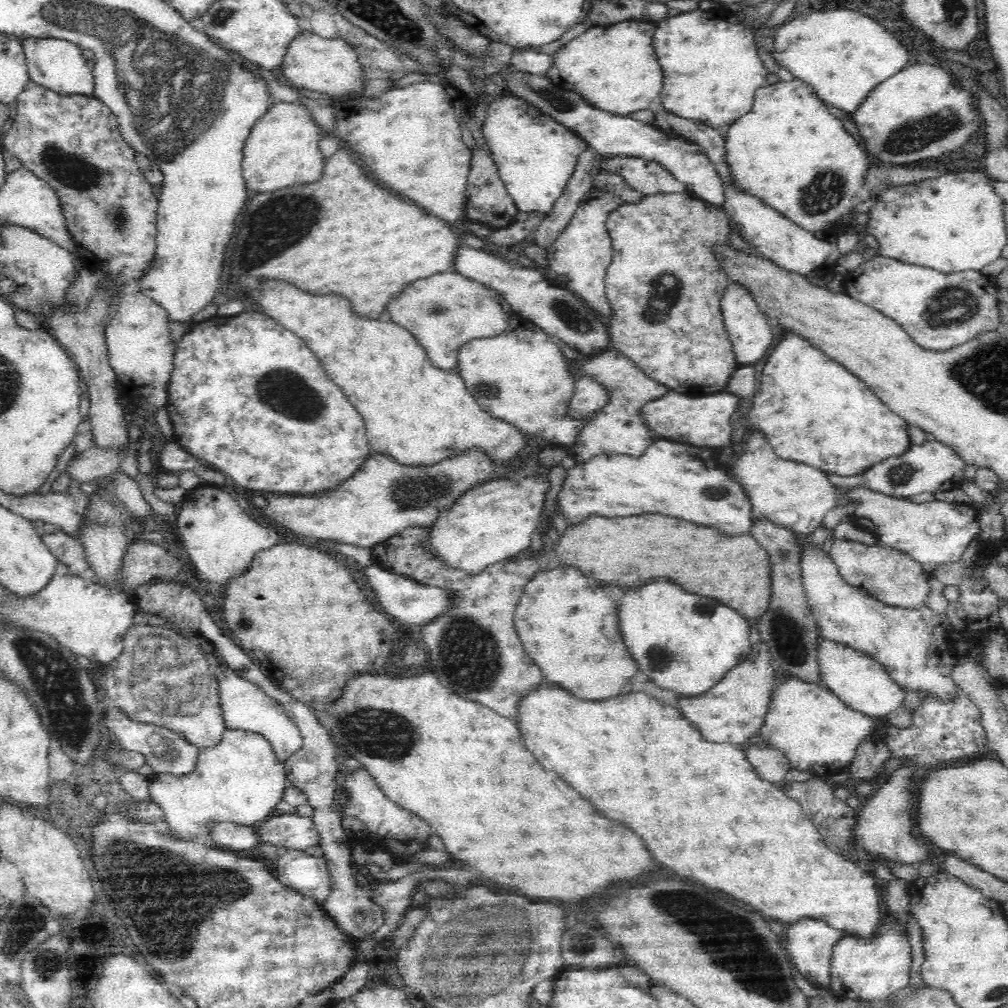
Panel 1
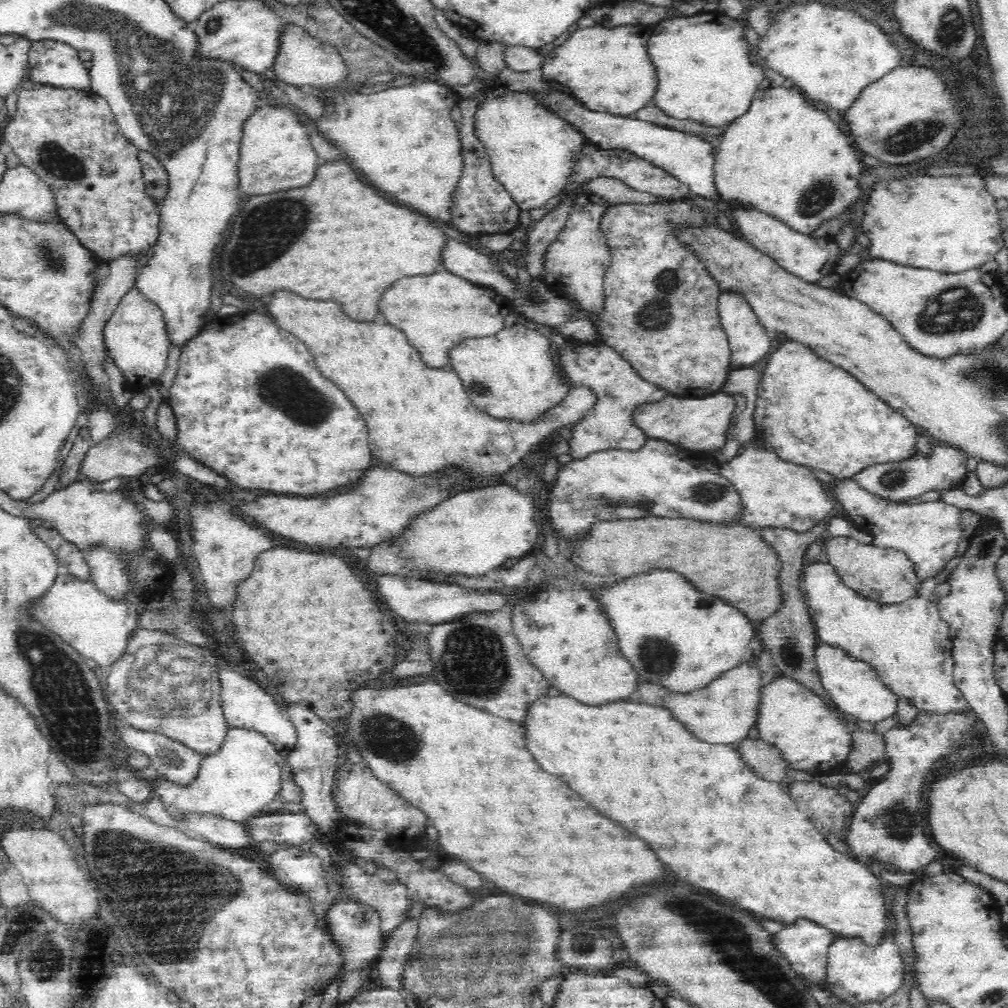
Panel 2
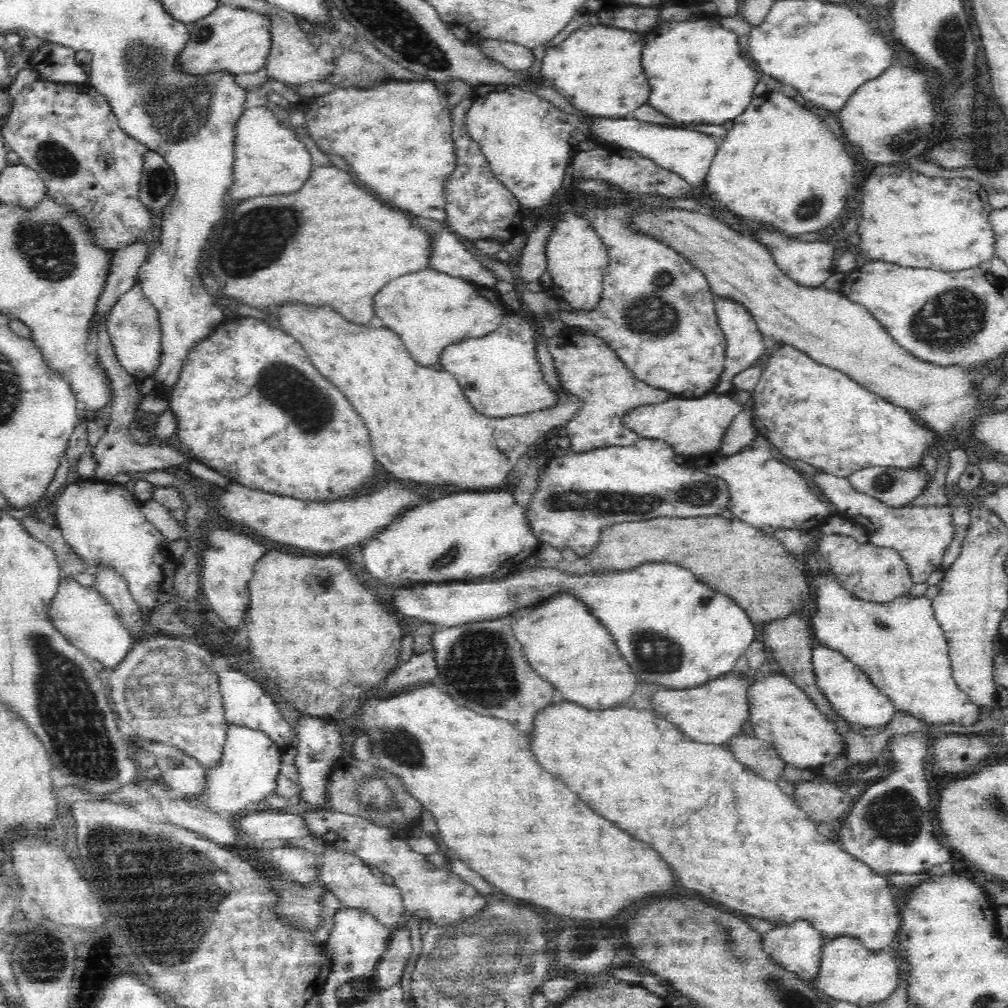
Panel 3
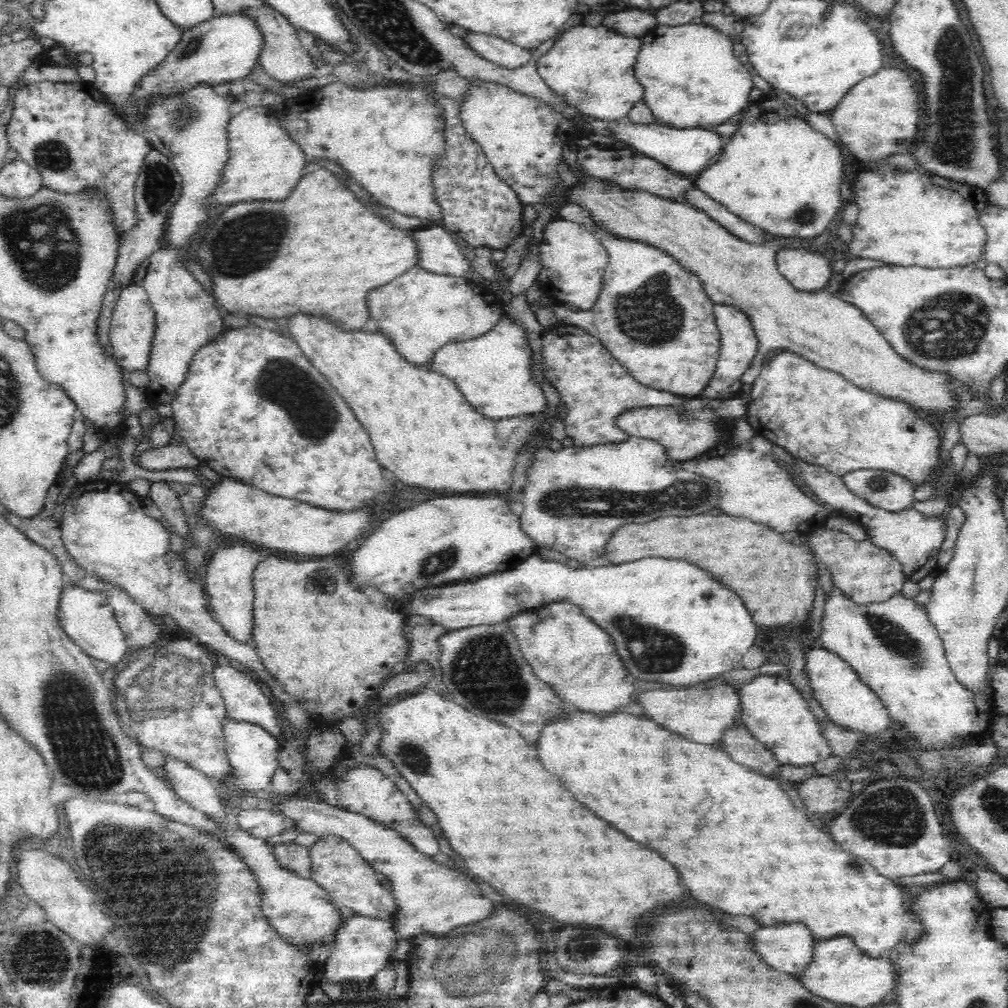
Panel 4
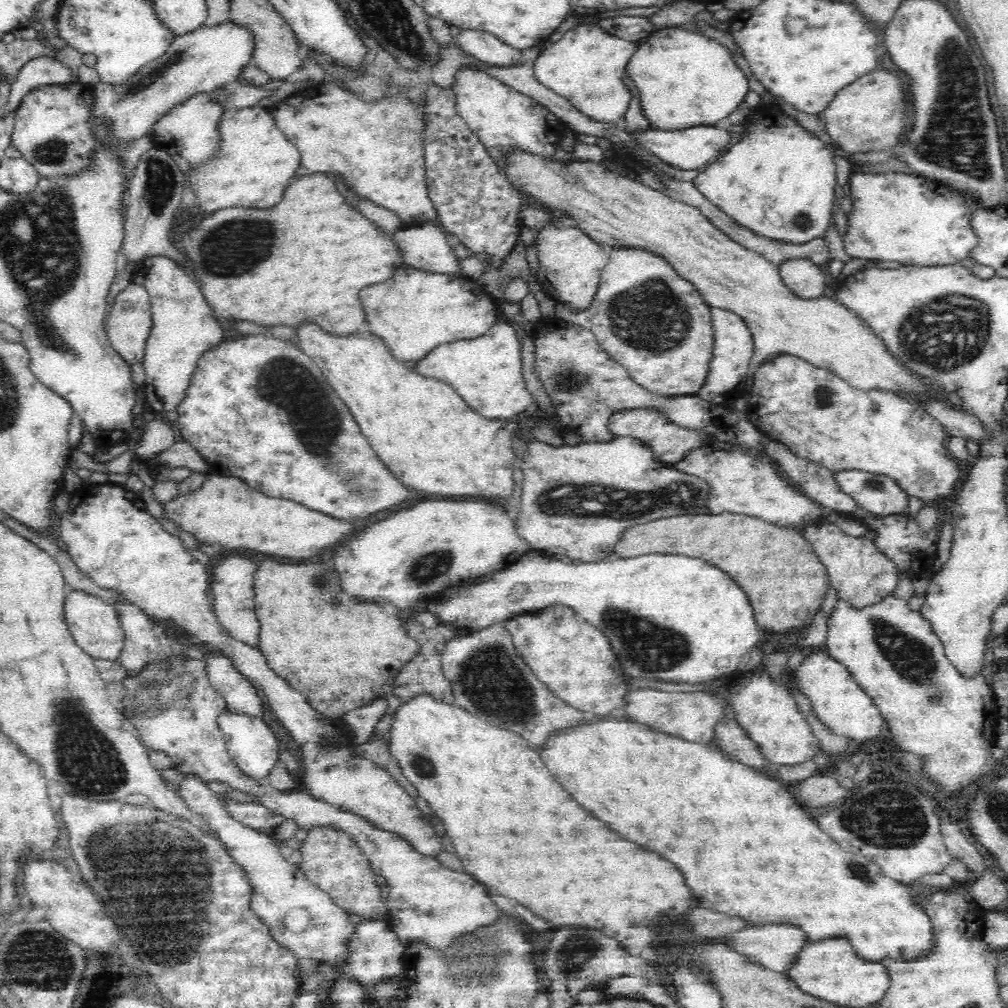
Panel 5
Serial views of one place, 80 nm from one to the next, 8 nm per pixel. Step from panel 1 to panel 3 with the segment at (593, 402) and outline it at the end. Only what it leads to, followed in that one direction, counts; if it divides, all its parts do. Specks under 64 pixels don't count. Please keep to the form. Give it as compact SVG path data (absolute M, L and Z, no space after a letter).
M285 303L274 307L271 314L274 314L278 320L273 322L276 326L282 328L288 335L292 336L298 343L302 344L307 355L310 357L312 364L322 374L326 376L334 386L338 386L346 398L350 400L351 405L356 408L356 412L360 412L362 420L366 422L366 426L370 428L370 440L372 440L372 450L376 454L376 460L378 465L383 472L392 472L396 478L402 478L402 480L414 480L418 482L420 486L442 486L442 484L454 484L456 488L470 488L470 490L480 490L480 488L499 488L505 487L506 477L510 470L516 466L518 458L526 454L526 450L532 444L536 444L538 440L544 439L542 436L551 436L551 431L562 430L581 410L583 407L583 400L579 396L573 394L563 393L562 397L558 402L550 408L536 411L527 415L522 416L509 416L502 418L488 417L478 412L472 403L466 398L460 383L454 375L440 369L439 367L425 367L418 364L410 353L406 350L406 346L402 343L402 339L396 335L396 332L382 326L380 328L370 328L368 325L354 325L354 323L346 320L340 313L336 313L332 307L312 306L308 304L296 304L296 303Z

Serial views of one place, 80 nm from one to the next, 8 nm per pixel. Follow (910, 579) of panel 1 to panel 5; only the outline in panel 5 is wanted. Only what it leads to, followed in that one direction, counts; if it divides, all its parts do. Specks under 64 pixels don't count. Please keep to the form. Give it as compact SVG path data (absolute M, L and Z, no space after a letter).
M822 518L802 530L803 536L813 546L821 564L826 567L829 584L838 590L837 596L854 608L864 608L884 600L898 588L899 570L891 557L886 556L874 540L868 537L852 537L834 523Z

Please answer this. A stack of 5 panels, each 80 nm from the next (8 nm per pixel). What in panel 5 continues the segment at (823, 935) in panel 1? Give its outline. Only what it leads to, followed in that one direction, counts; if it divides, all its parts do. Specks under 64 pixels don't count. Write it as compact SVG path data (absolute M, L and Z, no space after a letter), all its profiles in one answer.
M784 924L754 925L742 929L729 937L729 944L734 950L745 954L752 962L757 962L774 972L788 972L808 944L806 933L798 926L784 926Z

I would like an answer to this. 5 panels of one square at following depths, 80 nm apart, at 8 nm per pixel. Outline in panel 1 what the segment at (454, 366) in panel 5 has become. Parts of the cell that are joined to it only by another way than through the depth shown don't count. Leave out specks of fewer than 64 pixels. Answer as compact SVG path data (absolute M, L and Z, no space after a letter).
M515 316L514 321L515 323L500 336L472 340L460 347L457 362L459 376L486 412L495 419L518 427L520 433L524 433L524 438L528 438L528 444L532 440L540 447L543 447L544 442L548 443L548 446L561 445L566 447L570 454L578 440L579 432L591 419L591 417L576 416L569 409L577 380L572 355L554 337L542 331L531 321L526 321L519 316Z

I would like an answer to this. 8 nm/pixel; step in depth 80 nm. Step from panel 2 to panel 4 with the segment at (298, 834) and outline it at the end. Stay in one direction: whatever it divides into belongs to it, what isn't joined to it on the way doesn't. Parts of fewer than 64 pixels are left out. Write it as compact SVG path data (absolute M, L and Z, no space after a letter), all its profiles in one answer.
M243 807L243 810L238 814L237 827L246 834L262 840L278 836L291 829L298 830L298 832L300 830L292 818L286 817L273 808L265 810Z

